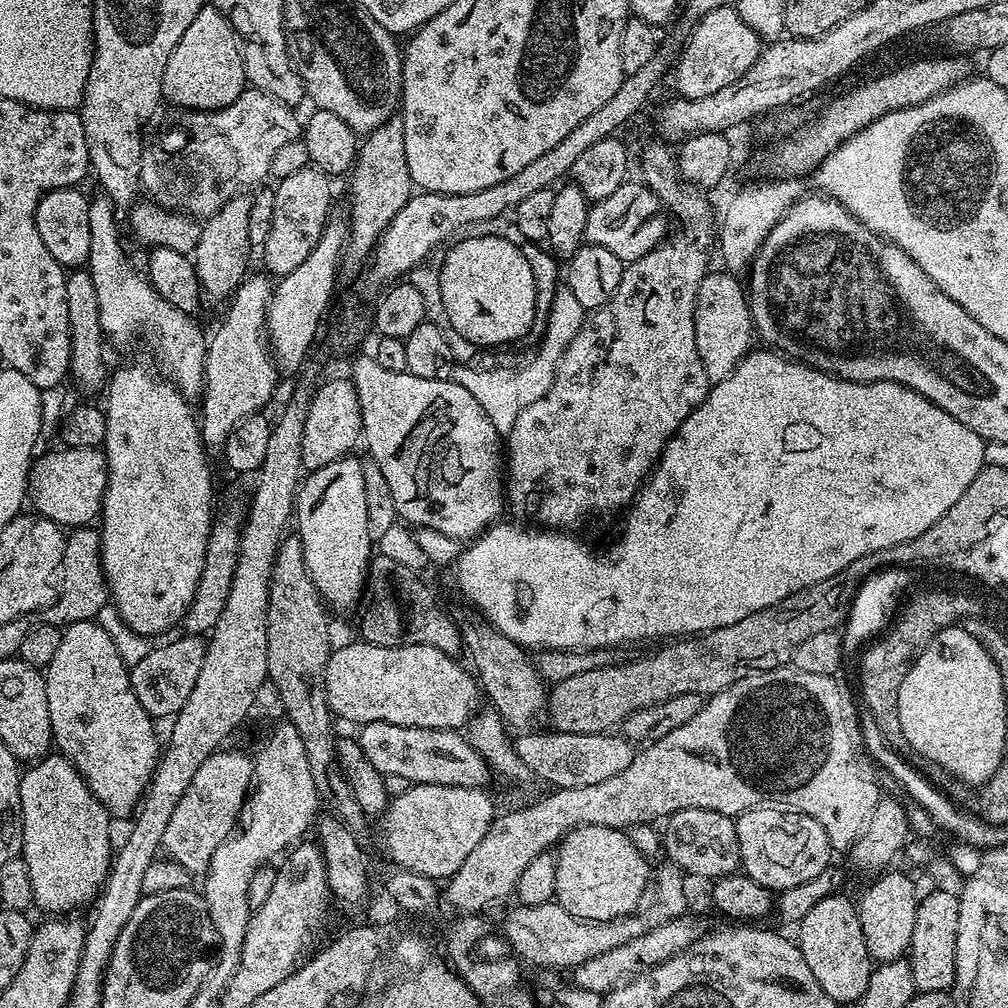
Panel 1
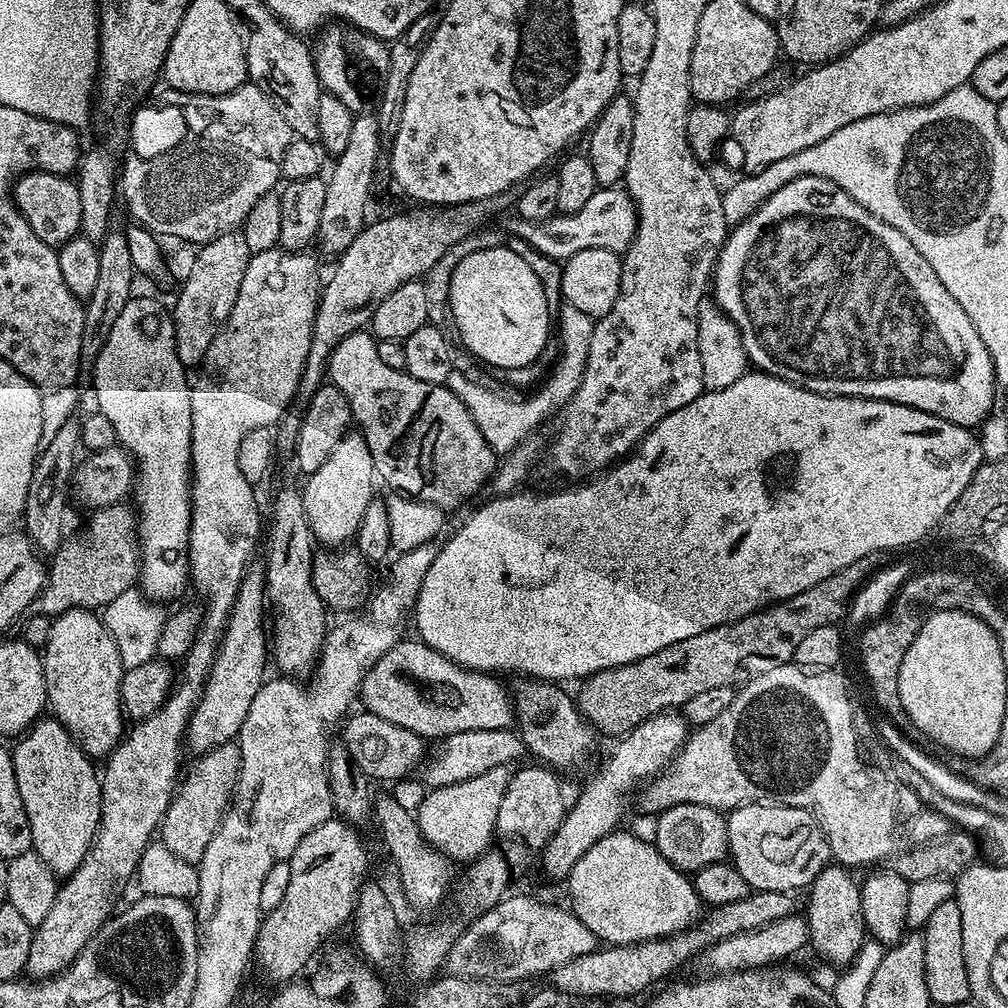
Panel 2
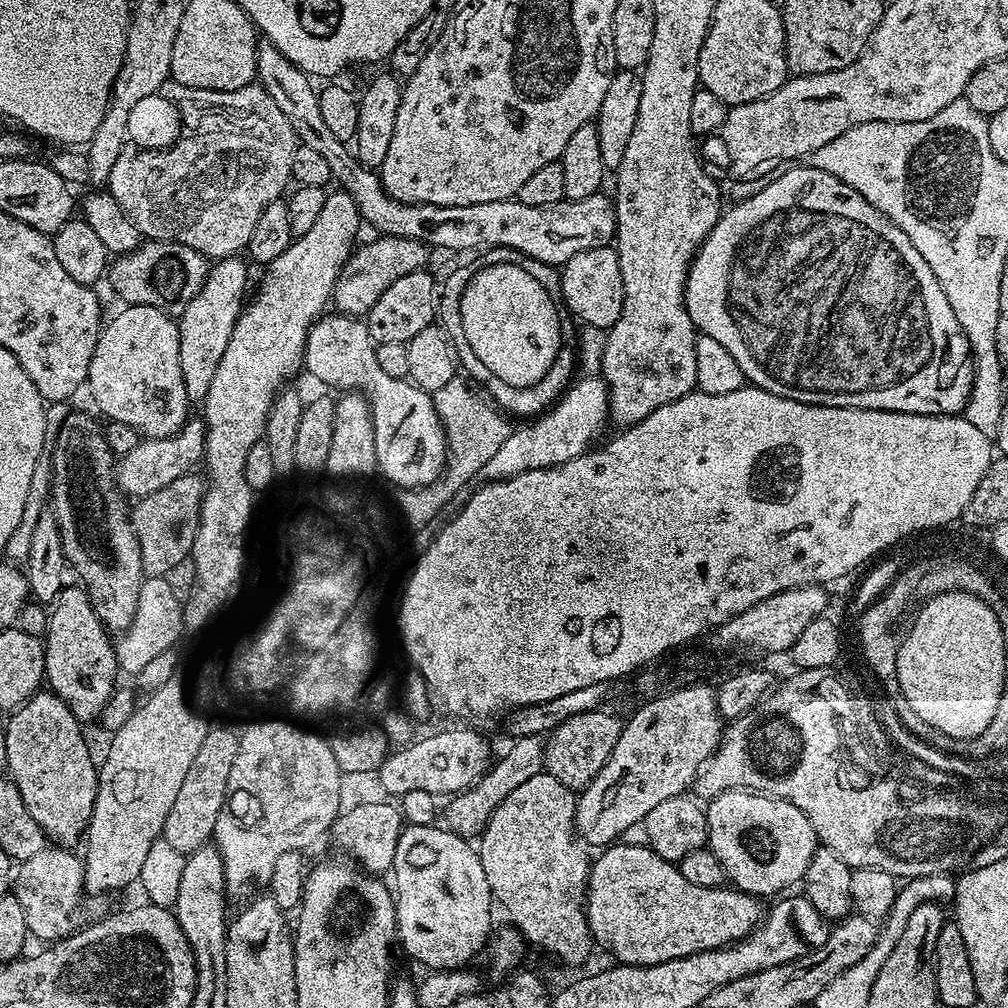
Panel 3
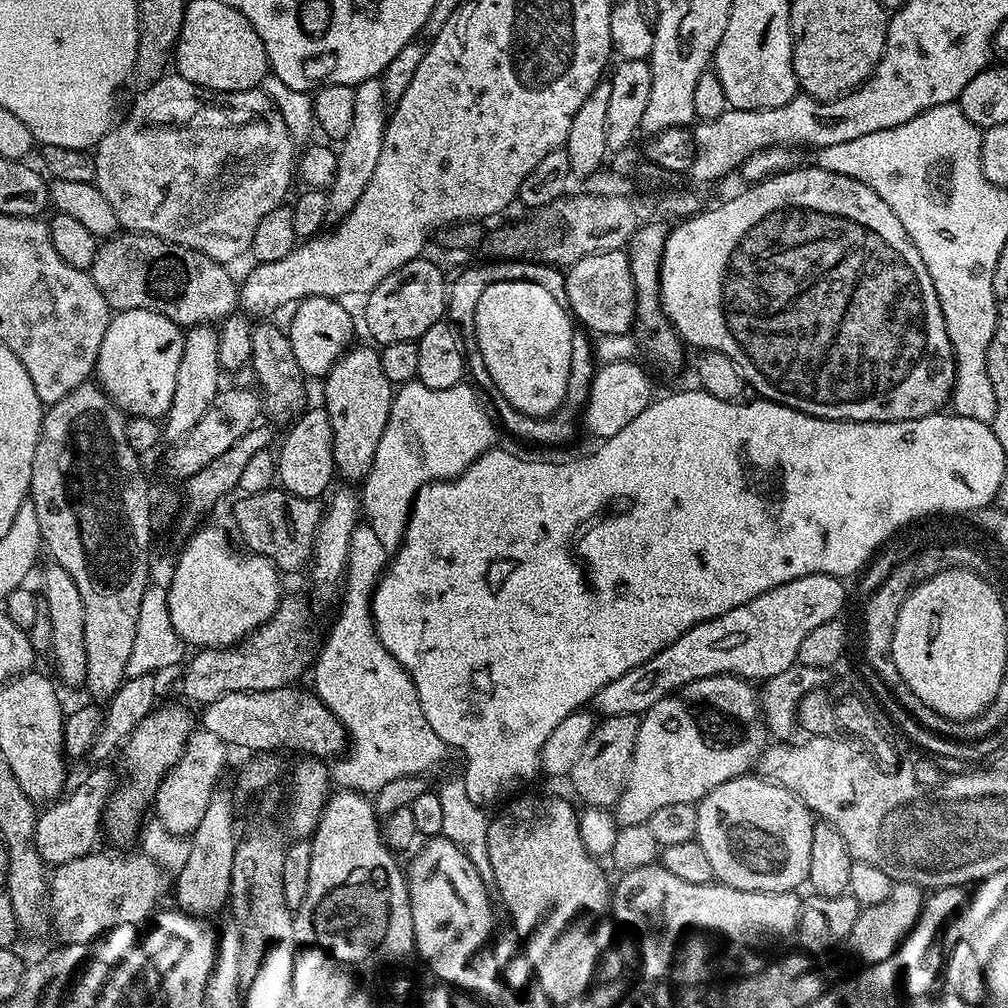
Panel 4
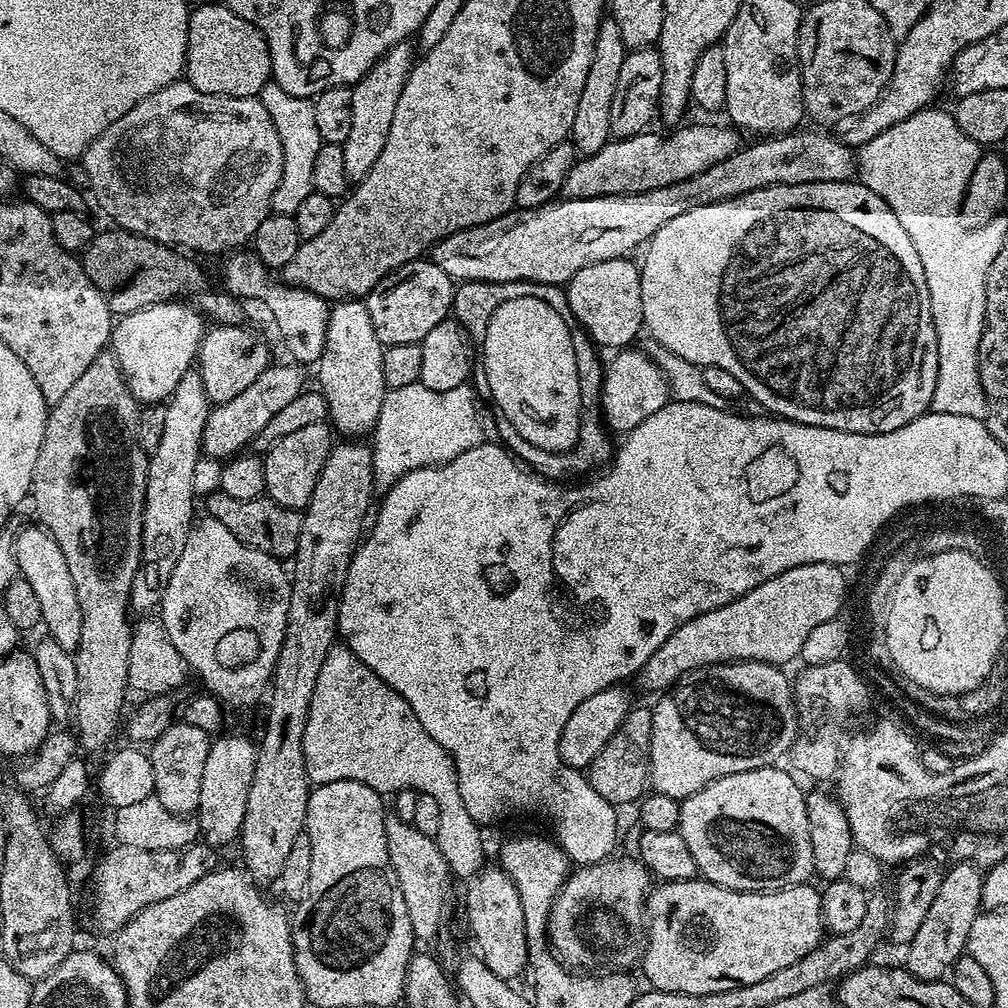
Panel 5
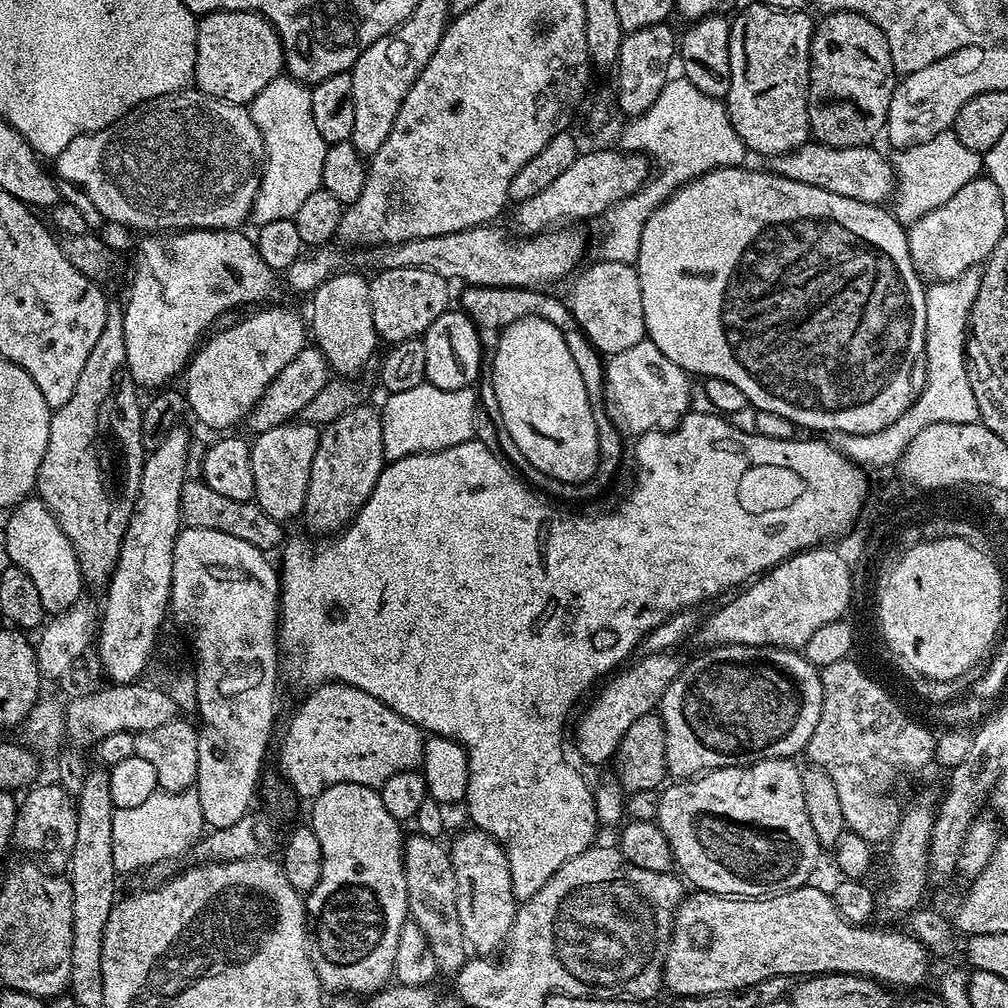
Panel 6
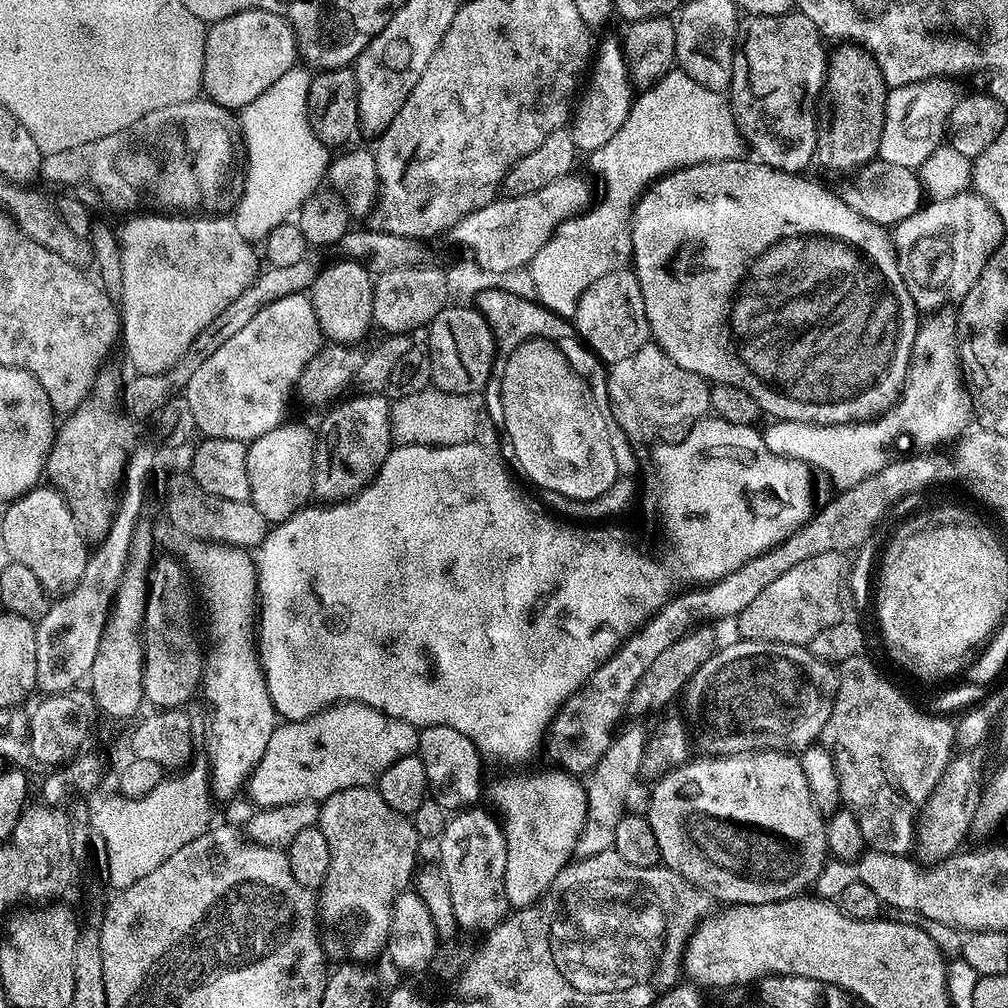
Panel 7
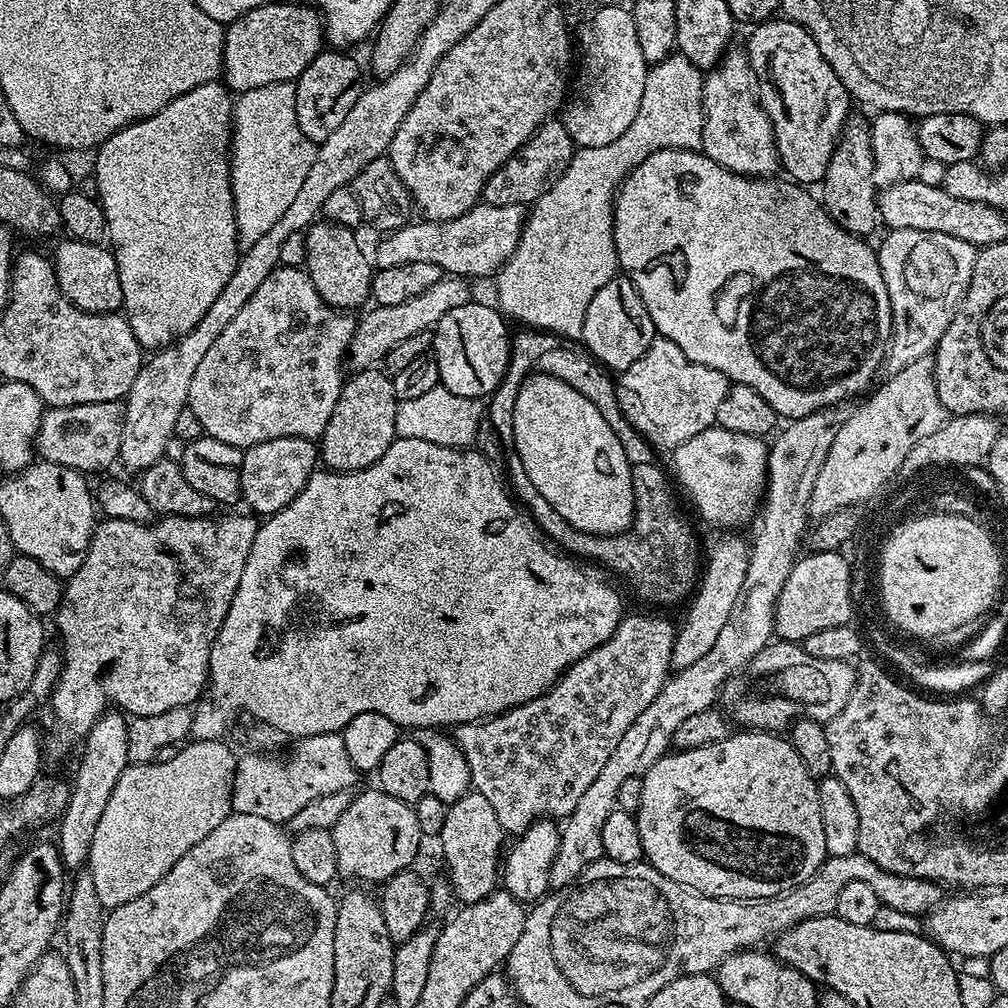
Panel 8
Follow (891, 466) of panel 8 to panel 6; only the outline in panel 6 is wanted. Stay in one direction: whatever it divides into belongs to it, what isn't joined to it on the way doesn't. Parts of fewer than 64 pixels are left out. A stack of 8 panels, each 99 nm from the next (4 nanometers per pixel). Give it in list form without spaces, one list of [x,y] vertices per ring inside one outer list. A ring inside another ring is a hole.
[[[979,267],[968,269],[956,280],[932,282],[926,288],[926,342],[924,343],[924,363],[922,365],[922,383],[916,401],[886,430],[874,434],[835,437],[834,443],[853,464],[872,470],[876,466],[899,461],[905,453],[908,443],[926,426],[938,422],[955,424],[975,424],[979,421],[980,411],[974,398],[970,365],[966,359],[966,333],[969,331],[968,314],[980,285]]]

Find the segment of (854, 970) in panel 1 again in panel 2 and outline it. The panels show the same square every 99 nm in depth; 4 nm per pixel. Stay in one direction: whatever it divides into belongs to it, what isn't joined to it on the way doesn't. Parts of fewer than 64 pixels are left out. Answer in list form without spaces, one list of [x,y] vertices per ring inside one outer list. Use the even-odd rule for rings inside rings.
[[[835,862],[829,863],[817,875],[810,886],[808,896],[808,939],[813,948],[828,964],[847,966],[858,954],[866,939],[866,929],[862,918],[862,898],[860,884],[852,881],[849,869]]]

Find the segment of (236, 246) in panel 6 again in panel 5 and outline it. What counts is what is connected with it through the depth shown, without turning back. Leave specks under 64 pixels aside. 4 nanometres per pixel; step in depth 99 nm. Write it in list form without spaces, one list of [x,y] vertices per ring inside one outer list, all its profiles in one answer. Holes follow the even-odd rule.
[[[251,250],[233,251],[225,260],[228,261],[224,264],[224,280],[232,284],[228,285],[232,295],[245,301],[264,300],[265,306],[272,311],[272,320],[277,330],[288,339],[288,352],[293,356],[289,357],[300,366],[315,365],[326,346],[329,301],[305,288],[285,284],[279,279],[272,280],[273,273]],[[170,300],[149,308],[140,308],[137,312],[119,317],[115,321],[110,351],[118,362],[120,373],[124,376],[130,394],[141,405],[167,401],[174,390],[174,386],[178,386],[178,382],[182,382],[184,375],[193,367],[192,359],[198,356],[200,339],[206,334],[206,320],[193,305],[192,308],[188,302]]]

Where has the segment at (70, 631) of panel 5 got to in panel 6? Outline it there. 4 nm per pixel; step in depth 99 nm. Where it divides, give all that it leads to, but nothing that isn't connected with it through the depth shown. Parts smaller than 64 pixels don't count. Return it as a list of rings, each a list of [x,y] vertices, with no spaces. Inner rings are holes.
[[[39,498],[21,500],[7,516],[8,521],[2,528],[2,535],[6,538],[9,561],[15,567],[26,570],[26,574],[30,574],[34,587],[42,598],[45,613],[57,614],[67,611],[81,599],[80,591],[85,591],[86,588],[84,578],[80,574],[78,558],[74,554],[74,546],[70,546],[70,538],[66,538],[54,514]]]

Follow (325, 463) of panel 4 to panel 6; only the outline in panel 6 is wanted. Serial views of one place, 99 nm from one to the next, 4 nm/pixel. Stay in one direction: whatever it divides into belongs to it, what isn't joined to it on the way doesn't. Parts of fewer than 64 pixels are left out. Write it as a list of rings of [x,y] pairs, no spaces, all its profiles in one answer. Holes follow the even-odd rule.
[[[289,422],[279,424],[270,430],[259,433],[251,441],[252,453],[250,454],[250,466],[254,466],[254,490],[256,495],[254,503],[270,518],[287,522],[301,515],[306,502],[306,486],[310,486],[310,466],[314,466],[314,454],[318,450],[321,429],[314,424],[303,422]]]

